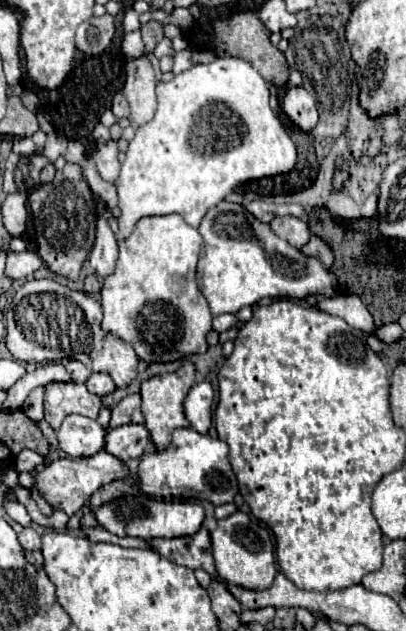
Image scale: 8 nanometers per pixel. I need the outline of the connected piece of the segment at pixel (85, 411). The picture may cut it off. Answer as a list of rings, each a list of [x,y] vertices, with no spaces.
[[[49,383],[45,387],[45,421],[53,429],[59,429],[61,421],[71,413],[97,419],[99,409],[101,409],[101,399],[89,393],[85,385]]]

